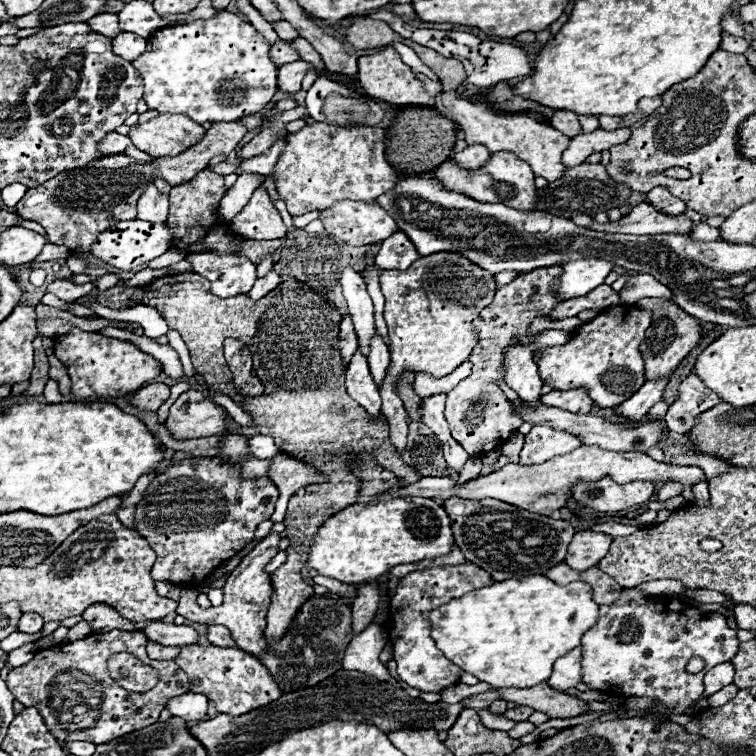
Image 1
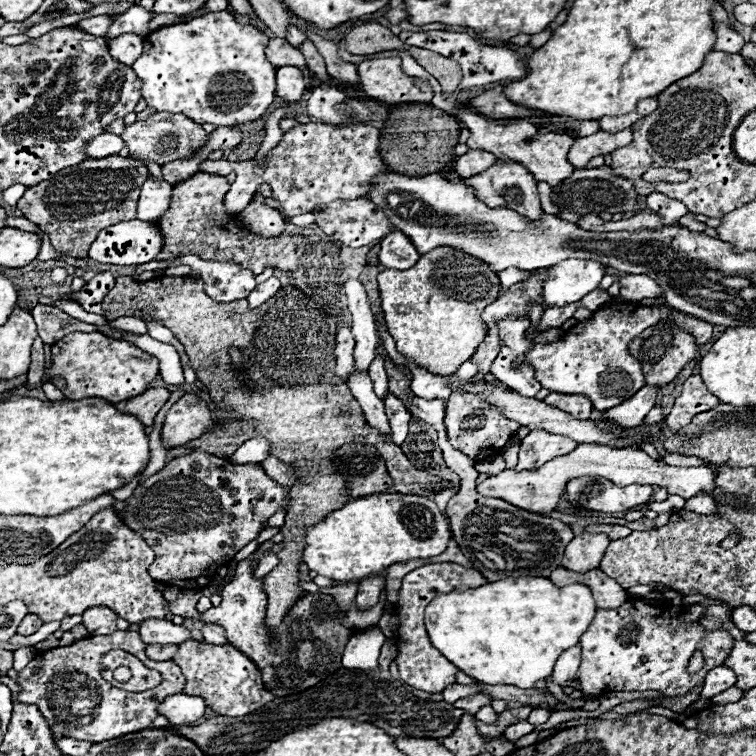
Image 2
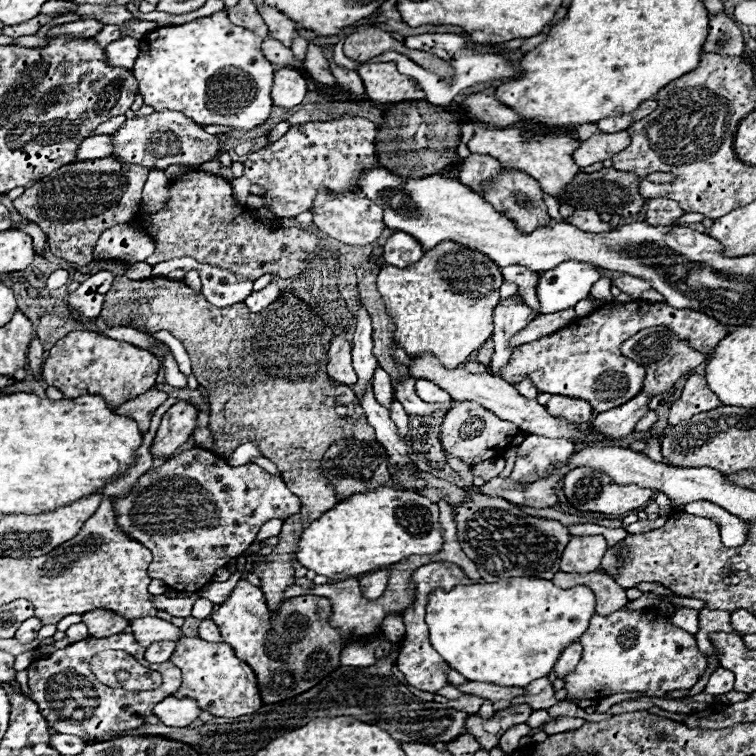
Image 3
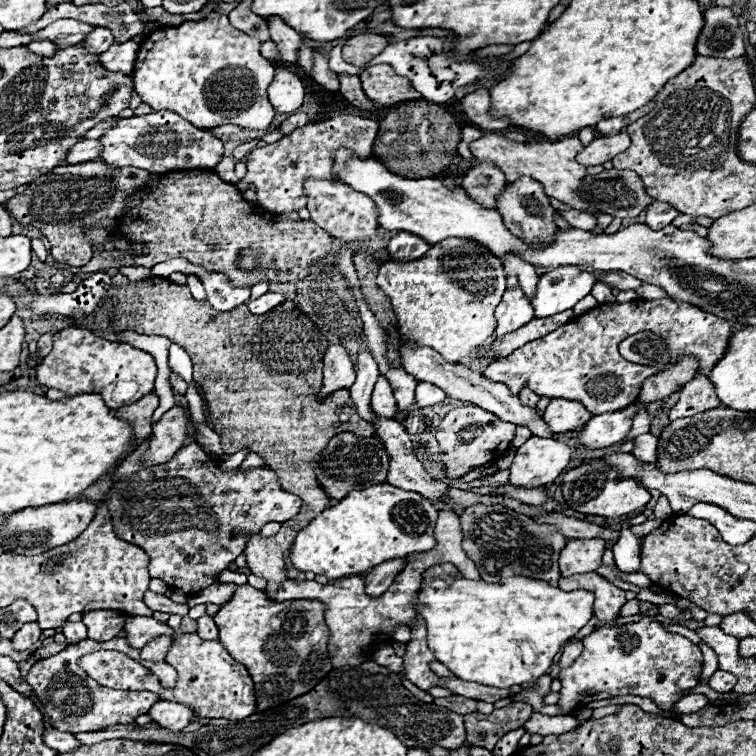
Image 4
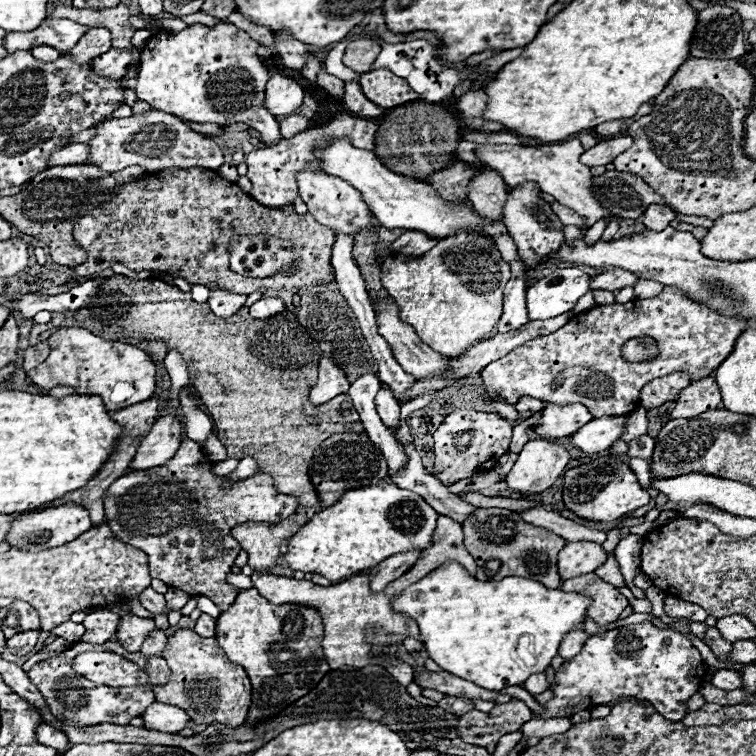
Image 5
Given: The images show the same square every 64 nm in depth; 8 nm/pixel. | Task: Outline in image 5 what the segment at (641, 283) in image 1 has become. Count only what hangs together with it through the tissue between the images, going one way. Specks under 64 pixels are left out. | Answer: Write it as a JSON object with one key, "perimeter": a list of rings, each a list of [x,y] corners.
{"perimeter":[[[614,268],[608,272],[602,272],[590,280],[592,290],[620,290],[624,286],[634,286],[638,276],[632,272],[626,272],[624,268]]]}

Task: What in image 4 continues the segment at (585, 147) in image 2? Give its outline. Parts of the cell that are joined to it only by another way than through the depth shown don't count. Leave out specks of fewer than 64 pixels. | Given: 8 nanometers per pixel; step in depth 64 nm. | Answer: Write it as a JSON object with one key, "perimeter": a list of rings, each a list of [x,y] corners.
{"perimeter":[[[620,132],[618,136],[602,136],[596,138],[590,146],[586,146],[576,160],[584,166],[598,166],[610,162],[616,154],[624,152],[626,148],[630,148],[630,136],[626,132]]]}

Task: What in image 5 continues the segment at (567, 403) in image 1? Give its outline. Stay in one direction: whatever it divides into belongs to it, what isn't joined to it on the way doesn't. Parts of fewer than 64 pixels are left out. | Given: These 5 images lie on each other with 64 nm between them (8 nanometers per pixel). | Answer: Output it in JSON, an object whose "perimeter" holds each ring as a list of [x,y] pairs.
{"perimeter":[[[546,404],[540,418],[538,436],[548,438],[564,438],[572,436],[582,424],[588,424],[592,420],[588,408],[584,404],[570,404],[570,406],[554,406]]]}

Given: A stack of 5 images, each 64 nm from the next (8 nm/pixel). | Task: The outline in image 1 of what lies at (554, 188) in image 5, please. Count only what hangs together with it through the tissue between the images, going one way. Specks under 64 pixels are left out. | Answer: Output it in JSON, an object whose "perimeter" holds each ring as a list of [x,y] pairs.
{"perimeter":[[[450,94],[442,100],[444,106],[450,110],[450,118],[458,124],[460,130],[466,132],[468,144],[482,144],[490,148],[490,152],[514,152],[520,160],[528,162],[532,166],[532,172],[536,176],[546,178],[548,182],[558,180],[566,166],[562,164],[562,152],[566,150],[566,144],[570,144],[570,138],[562,132],[540,124],[524,114],[498,114],[488,108],[486,102],[472,102],[466,98],[458,98],[456,94]]]}

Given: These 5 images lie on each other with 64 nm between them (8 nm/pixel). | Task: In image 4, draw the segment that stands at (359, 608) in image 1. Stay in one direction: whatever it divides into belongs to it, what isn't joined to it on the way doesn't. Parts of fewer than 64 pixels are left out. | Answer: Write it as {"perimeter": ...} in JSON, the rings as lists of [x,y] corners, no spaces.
{"perimeter":[[[400,558],[400,560],[390,560],[386,564],[378,564],[378,568],[370,570],[370,574],[366,574],[366,594],[370,596],[380,596],[388,590],[388,586],[394,582],[394,576],[406,566],[408,558]]]}

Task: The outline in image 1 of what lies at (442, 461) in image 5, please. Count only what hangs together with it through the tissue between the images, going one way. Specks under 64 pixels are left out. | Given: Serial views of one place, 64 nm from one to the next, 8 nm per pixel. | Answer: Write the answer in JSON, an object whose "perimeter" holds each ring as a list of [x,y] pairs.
{"perimeter":[[[554,266],[554,268],[536,268],[534,272],[528,272],[528,274],[520,274],[514,282],[502,286],[492,304],[486,306],[478,318],[474,320],[474,326],[476,326],[476,334],[478,334],[478,344],[474,346],[472,350],[472,356],[470,356],[470,362],[474,364],[472,366],[472,374],[468,378],[464,378],[458,386],[454,386],[450,392],[448,392],[448,400],[446,400],[446,420],[450,424],[450,432],[454,436],[454,440],[472,456],[472,458],[482,458],[484,454],[500,448],[510,436],[512,432],[516,432],[522,424],[522,418],[514,416],[512,414],[512,406],[508,402],[508,398],[502,394],[502,390],[498,388],[496,382],[502,380],[502,354],[504,354],[504,348],[510,346],[510,338],[512,336],[518,336],[518,340],[522,342],[532,342],[536,336],[526,336],[526,330],[530,326],[530,322],[540,314],[540,316],[548,316],[550,310],[558,304],[558,300],[552,296],[550,292],[550,282],[556,280],[562,272],[562,266]]]}

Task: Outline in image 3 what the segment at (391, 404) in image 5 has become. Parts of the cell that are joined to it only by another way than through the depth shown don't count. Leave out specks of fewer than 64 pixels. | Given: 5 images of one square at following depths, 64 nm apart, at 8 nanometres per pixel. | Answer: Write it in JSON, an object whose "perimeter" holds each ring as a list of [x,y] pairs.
{"perimeter":[[[378,368],[374,372],[374,380],[372,380],[372,390],[374,390],[374,398],[378,400],[378,404],[382,404],[386,410],[390,410],[390,404],[394,400],[394,390],[392,390],[392,382],[390,376]]]}

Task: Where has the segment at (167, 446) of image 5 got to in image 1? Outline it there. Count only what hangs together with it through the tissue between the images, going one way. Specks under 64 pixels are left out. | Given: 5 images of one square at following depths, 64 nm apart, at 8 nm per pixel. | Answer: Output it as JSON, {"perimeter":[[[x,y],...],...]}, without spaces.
{"perimeter":[[[188,390],[172,404],[166,428],[174,440],[204,438],[226,430],[226,412],[216,406],[202,392]]]}

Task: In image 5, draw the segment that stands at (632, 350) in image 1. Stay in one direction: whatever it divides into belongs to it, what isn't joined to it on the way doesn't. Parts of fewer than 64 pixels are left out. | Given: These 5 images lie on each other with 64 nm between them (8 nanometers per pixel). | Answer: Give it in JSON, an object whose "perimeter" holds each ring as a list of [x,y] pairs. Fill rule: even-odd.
{"perimeter":[[[664,288],[658,296],[638,300],[626,304],[610,304],[610,306],[594,306],[582,314],[574,314],[574,320],[570,320],[560,330],[538,336],[534,340],[528,340],[526,344],[510,350],[504,358],[500,358],[498,364],[488,364],[480,374],[480,386],[492,394],[502,396],[504,400],[510,400],[516,404],[522,396],[534,396],[536,400],[550,402],[550,404],[576,404],[582,402],[594,418],[602,416],[624,416],[634,412],[640,404],[640,392],[644,384],[658,376],[668,376],[670,372],[686,372],[690,380],[702,380],[704,376],[710,376],[732,352],[736,338],[748,328],[748,320],[742,320],[740,316],[724,316],[718,314],[706,304],[698,304],[690,300],[682,290],[678,288]],[[650,336],[658,344],[658,356],[644,362],[628,362],[622,358],[622,346],[626,340]]]}

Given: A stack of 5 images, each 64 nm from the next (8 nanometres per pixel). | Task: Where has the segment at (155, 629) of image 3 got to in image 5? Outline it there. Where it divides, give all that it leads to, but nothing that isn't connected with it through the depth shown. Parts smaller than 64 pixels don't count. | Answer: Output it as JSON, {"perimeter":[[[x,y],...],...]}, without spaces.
{"perimeter":[[[126,614],[118,622],[114,640],[120,642],[128,652],[140,652],[140,646],[144,642],[146,634],[152,632],[154,628],[156,628],[154,620],[150,620],[150,618],[138,618],[134,614]]]}

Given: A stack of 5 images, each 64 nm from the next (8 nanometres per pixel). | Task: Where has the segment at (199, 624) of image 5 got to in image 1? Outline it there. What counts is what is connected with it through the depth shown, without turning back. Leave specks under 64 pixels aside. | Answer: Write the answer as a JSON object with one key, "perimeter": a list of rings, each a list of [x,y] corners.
{"perimeter":[[[218,624],[216,626],[208,626],[206,638],[214,646],[224,646],[224,648],[234,648],[236,646],[234,640],[232,640],[232,636],[230,636],[230,630],[224,628],[224,626],[218,626]]]}

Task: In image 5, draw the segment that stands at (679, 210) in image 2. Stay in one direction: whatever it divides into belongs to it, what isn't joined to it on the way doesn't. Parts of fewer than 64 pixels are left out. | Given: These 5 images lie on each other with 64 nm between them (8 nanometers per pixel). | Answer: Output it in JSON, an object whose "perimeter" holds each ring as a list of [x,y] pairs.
{"perimeter":[[[652,204],[648,206],[648,210],[644,212],[644,226],[648,230],[662,230],[666,228],[672,220],[676,218],[676,214],[668,208],[668,206],[660,206],[660,204]]]}

